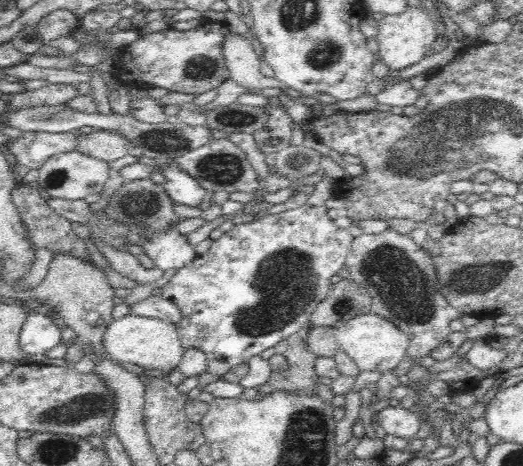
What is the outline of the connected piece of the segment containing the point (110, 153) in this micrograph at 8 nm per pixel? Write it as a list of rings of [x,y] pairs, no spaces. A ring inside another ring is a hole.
[[[94,130],[85,138],[78,139],[76,149],[87,156],[113,162],[128,154],[130,144],[128,140],[119,133],[113,131]]]

